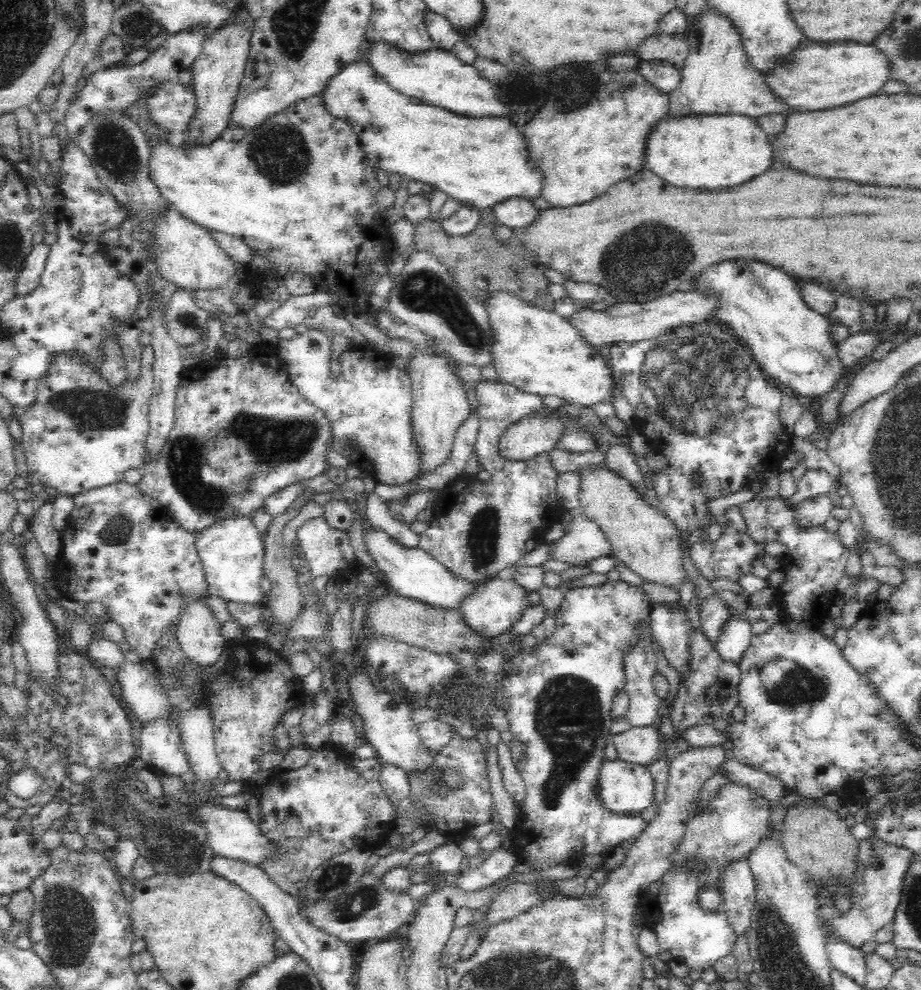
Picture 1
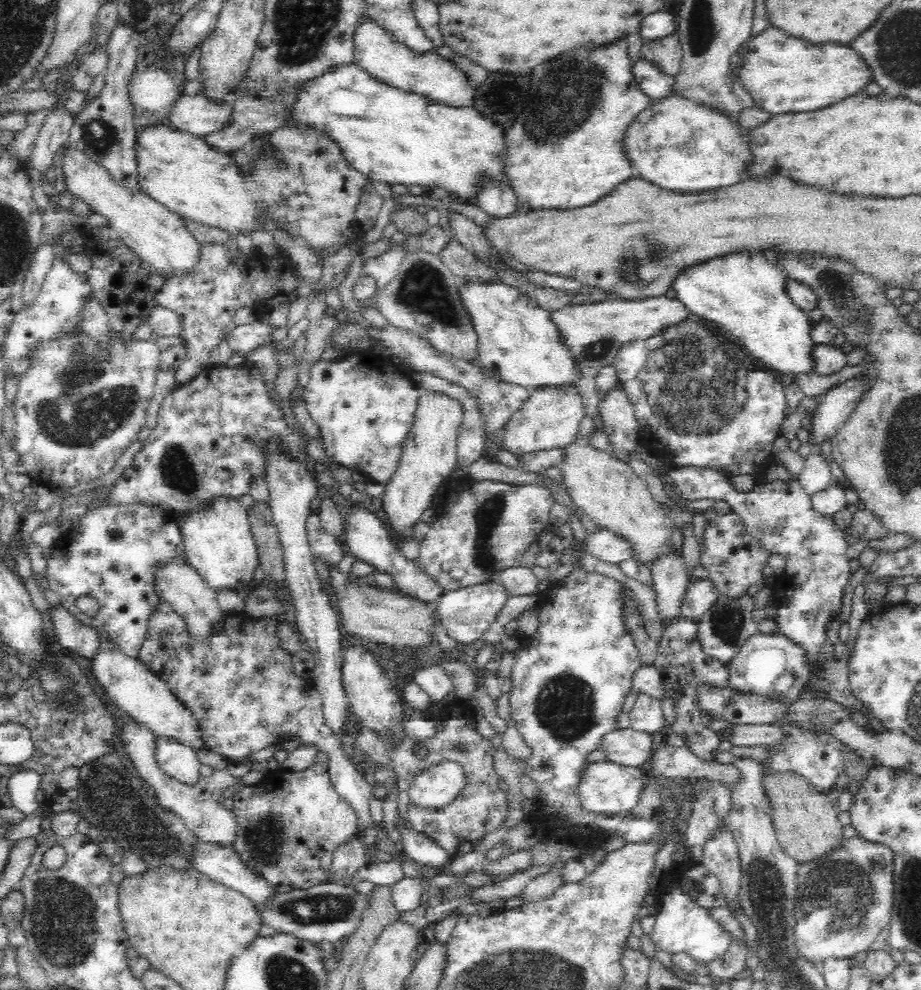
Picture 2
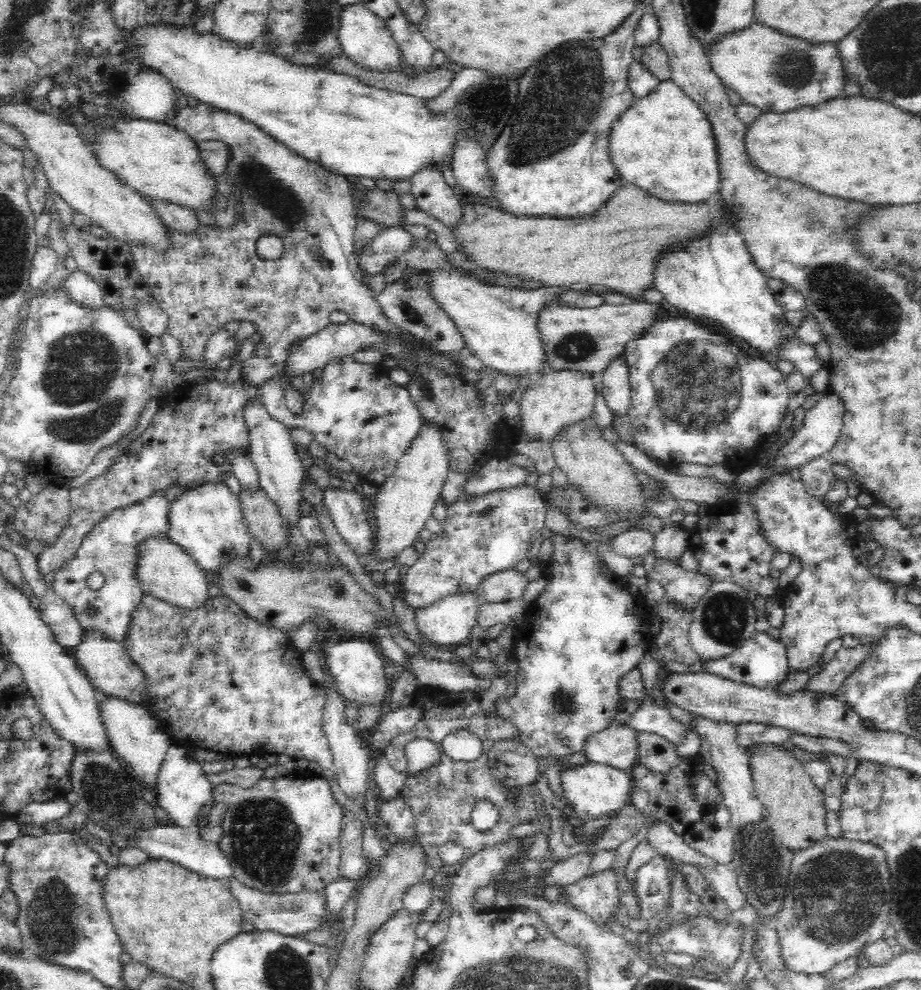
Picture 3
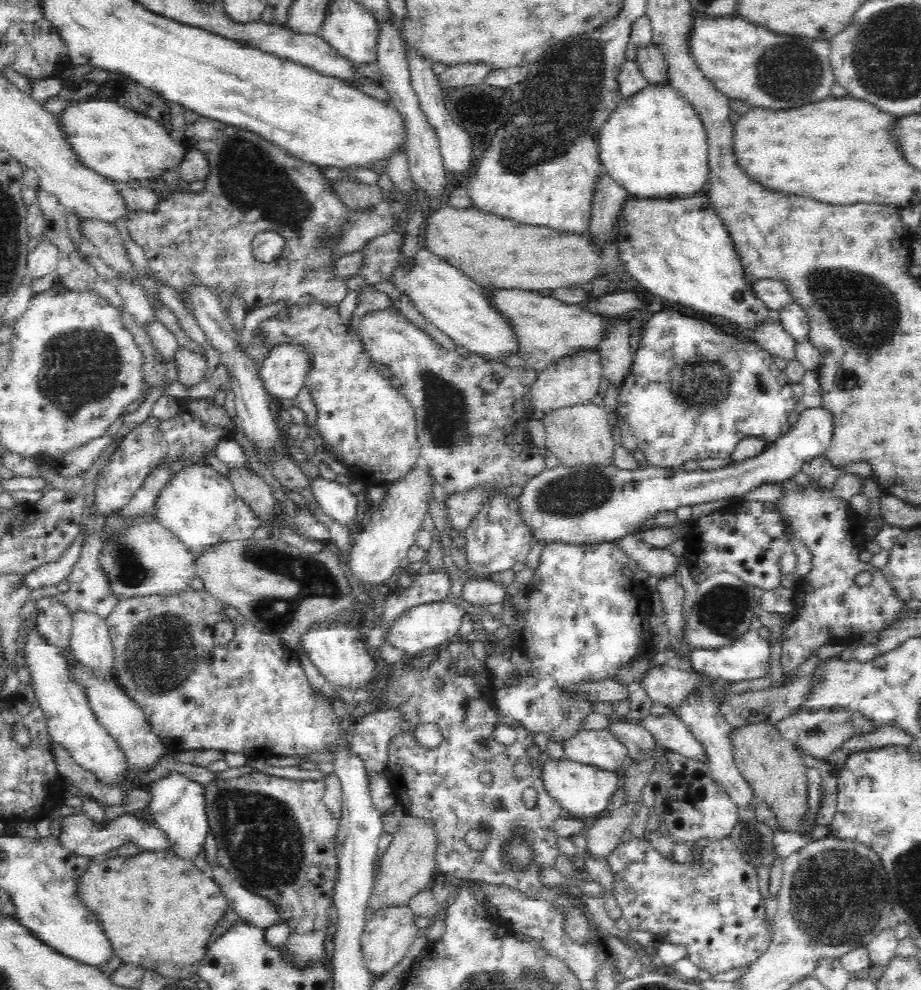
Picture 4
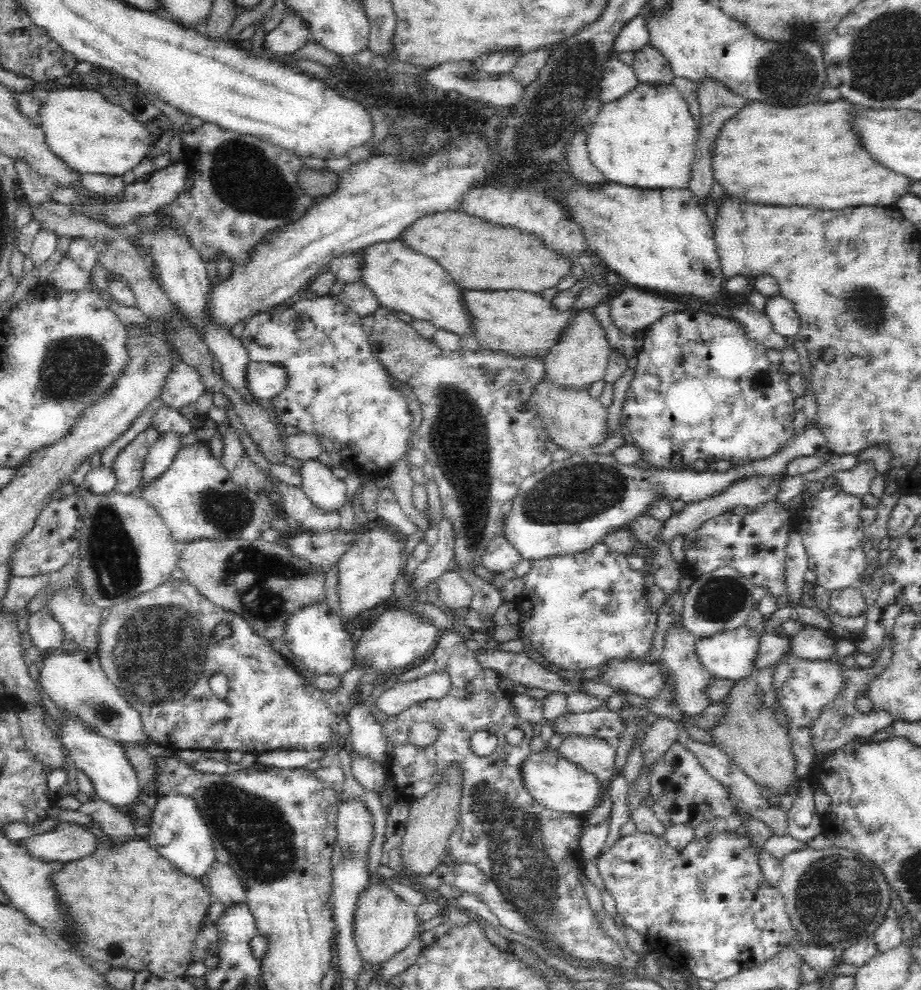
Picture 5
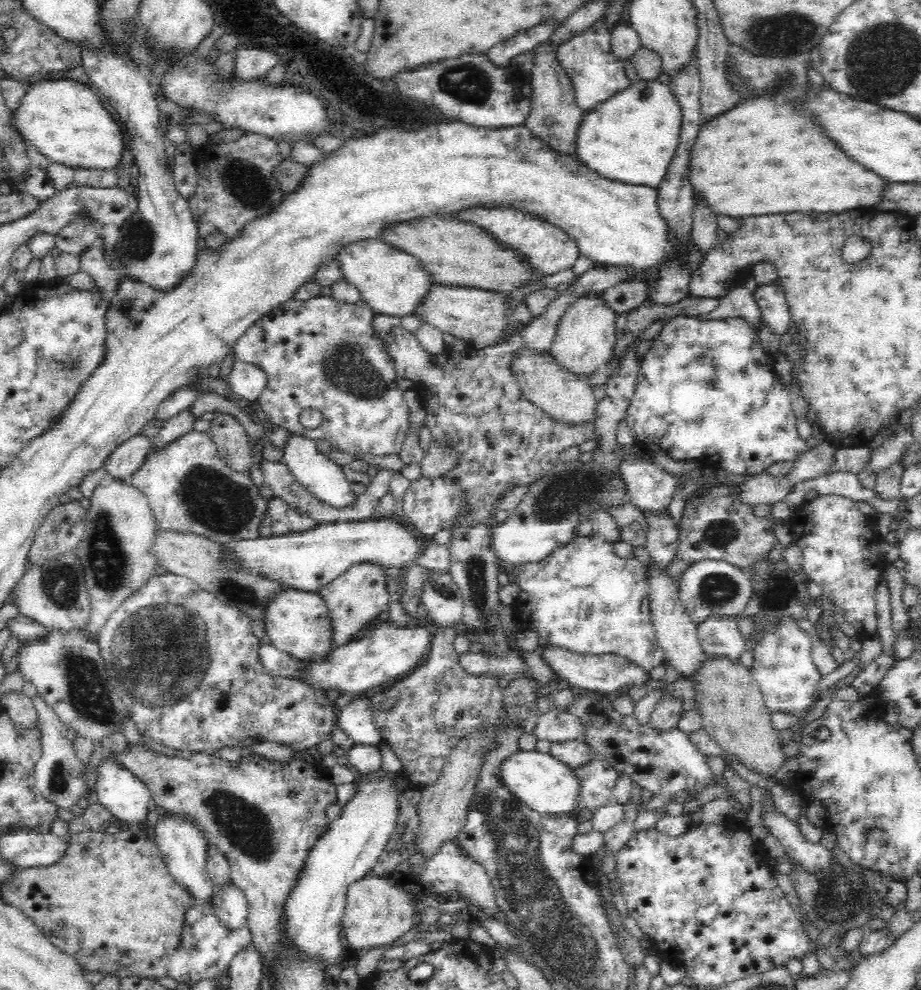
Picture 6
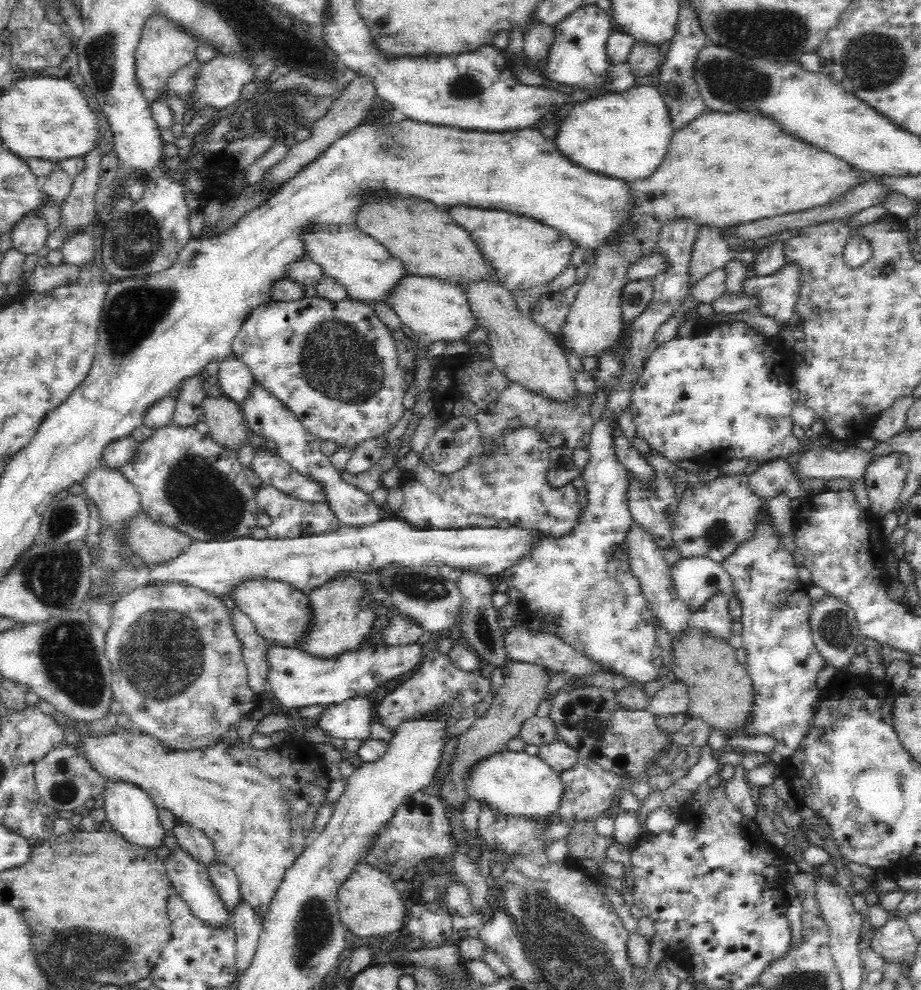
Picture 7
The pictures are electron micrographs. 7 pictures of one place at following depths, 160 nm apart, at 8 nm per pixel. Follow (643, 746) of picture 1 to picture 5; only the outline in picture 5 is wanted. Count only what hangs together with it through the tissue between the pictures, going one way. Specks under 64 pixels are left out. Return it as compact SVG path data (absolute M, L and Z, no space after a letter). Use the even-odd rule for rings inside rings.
M570 735L557 751L570 762L596 774L603 784L611 782L616 775L616 747L595 735Z

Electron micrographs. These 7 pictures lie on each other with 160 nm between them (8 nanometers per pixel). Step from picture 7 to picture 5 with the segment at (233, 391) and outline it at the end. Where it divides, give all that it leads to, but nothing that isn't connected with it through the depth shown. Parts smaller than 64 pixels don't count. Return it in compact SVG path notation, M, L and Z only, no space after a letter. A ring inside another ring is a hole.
M250 361L247 368L248 387L256 399L274 399L288 385L288 372L280 363Z

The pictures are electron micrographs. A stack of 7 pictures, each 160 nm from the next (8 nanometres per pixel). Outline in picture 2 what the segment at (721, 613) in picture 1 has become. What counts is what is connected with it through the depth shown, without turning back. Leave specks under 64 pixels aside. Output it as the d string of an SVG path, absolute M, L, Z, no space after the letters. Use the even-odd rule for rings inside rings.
M708 578L697 579L696 583L690 583L688 586L682 606L683 617L700 624L720 596L718 588Z

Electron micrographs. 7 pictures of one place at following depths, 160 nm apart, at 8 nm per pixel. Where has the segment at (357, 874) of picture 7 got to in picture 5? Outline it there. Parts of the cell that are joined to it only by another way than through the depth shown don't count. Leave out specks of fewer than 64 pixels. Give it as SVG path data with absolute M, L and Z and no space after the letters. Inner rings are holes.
M370 884L360 896L356 908L355 941L361 957L368 964L380 967L412 942L418 929L415 907L398 896L388 885Z

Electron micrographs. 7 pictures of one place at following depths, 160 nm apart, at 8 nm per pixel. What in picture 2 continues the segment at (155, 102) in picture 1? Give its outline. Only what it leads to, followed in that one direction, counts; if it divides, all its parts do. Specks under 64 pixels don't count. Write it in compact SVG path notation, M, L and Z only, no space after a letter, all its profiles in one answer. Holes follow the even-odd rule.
M203 93L194 94L194 96L182 94L170 108L170 122L178 131L203 138L226 126L230 112L232 112L232 106L226 102L218 104L208 101Z

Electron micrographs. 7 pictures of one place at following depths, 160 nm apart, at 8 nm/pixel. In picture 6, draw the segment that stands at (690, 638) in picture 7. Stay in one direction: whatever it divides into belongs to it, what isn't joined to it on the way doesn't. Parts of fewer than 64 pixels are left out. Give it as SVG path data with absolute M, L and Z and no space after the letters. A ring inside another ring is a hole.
M707 658L704 667L699 674L692 676L696 681L696 709L700 709L703 729L711 735L713 741L730 756L736 756L746 768L758 772L765 778L774 776L788 758L785 749L782 748L779 731L771 724L771 713L764 702L762 689L756 684L755 678L740 662L732 663L727 659L712 660Z

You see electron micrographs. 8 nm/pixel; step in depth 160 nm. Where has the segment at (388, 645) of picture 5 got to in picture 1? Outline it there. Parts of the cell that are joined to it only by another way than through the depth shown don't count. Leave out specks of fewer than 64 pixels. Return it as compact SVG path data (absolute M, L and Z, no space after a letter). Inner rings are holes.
M494 576L483 588L477 590L476 595L468 598L459 611L463 613L466 623L475 632L489 638L510 632L530 608L528 591L517 584L513 578Z

